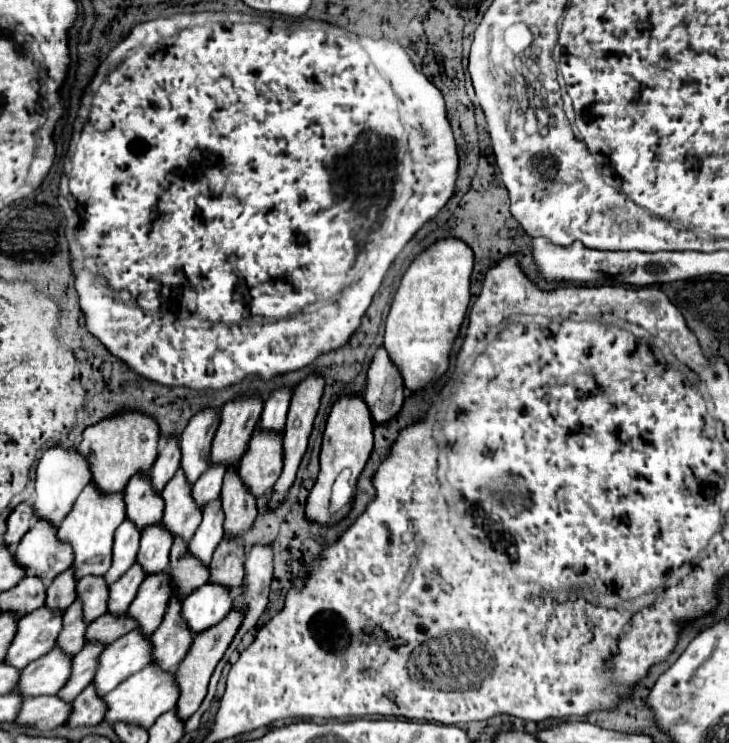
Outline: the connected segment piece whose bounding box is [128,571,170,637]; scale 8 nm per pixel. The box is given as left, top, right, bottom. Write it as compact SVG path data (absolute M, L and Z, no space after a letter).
M166 571L162 575L156 575L154 579L144 579L136 599L128 609L128 617L138 623L138 629L142 629L144 637L150 637L158 629L164 619L168 601L170 599L166 599Z

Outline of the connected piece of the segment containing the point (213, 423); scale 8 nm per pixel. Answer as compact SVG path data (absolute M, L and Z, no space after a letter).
M206 411L206 415L196 415L194 421L188 423L186 431L180 435L180 469L184 471L190 485L194 485L198 477L208 469L210 445L218 429L218 421L220 415L214 415L214 411Z

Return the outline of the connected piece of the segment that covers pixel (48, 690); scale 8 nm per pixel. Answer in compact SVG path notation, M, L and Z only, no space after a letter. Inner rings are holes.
M58 647L44 655L42 659L30 663L20 671L18 695L38 697L38 695L56 695L62 689L62 683L70 677L72 659L66 657Z

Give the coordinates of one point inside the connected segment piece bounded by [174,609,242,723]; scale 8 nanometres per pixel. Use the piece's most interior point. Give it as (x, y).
(192, 676)

